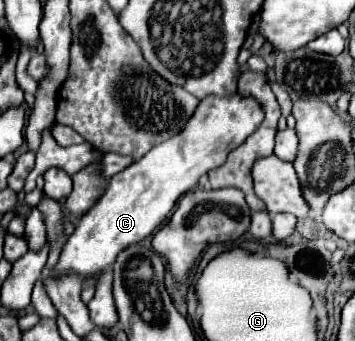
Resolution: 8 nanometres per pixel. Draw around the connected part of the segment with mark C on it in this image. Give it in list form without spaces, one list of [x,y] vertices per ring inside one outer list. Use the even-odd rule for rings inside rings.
[[[239,92],[203,98],[195,114],[187,120],[187,126],[183,126],[175,138],[153,146],[153,150],[149,150],[141,160],[111,178],[105,194],[79,220],[75,232],[69,236],[53,274],[75,270],[83,280],[87,280],[111,266],[123,248],[151,236],[167,218],[179,196],[195,188],[203,174],[219,168],[227,160],[227,154],[239,148],[247,136],[259,128],[263,116],[265,112],[261,104]]]

